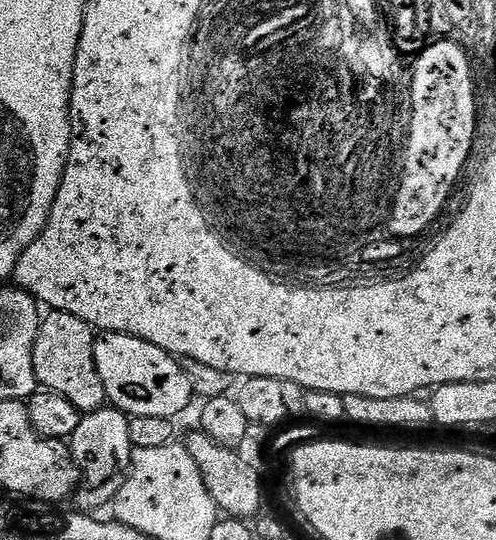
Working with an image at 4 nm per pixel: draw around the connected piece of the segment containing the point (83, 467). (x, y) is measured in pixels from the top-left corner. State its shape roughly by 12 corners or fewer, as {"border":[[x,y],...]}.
{"border":[[121,410],[84,413],[69,439],[80,511],[114,503],[131,469]]}

